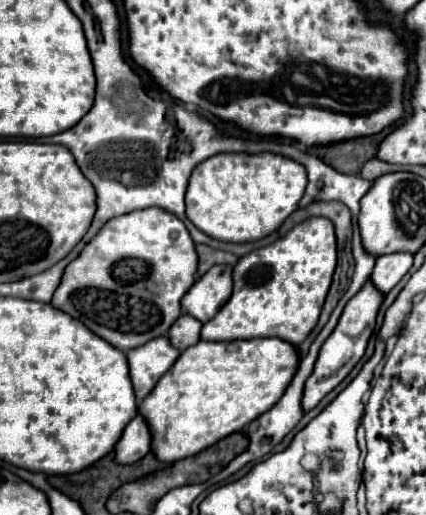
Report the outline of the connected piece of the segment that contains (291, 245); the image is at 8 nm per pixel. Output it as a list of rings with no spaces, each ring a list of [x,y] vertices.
[[[311,216],[299,222],[291,232],[287,232],[277,242],[259,248],[255,252],[239,258],[233,270],[233,294],[227,304],[217,312],[211,322],[207,322],[201,330],[201,340],[237,340],[237,338],[261,338],[261,336],[277,336],[281,340],[299,346],[309,332],[317,326],[325,296],[331,286],[331,278],[337,266],[337,238],[335,228],[329,218]]]

